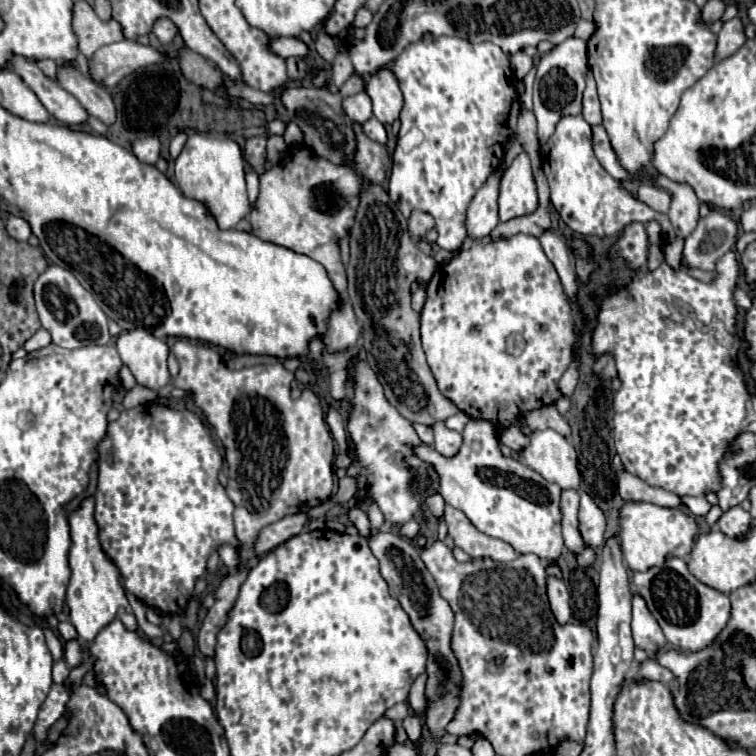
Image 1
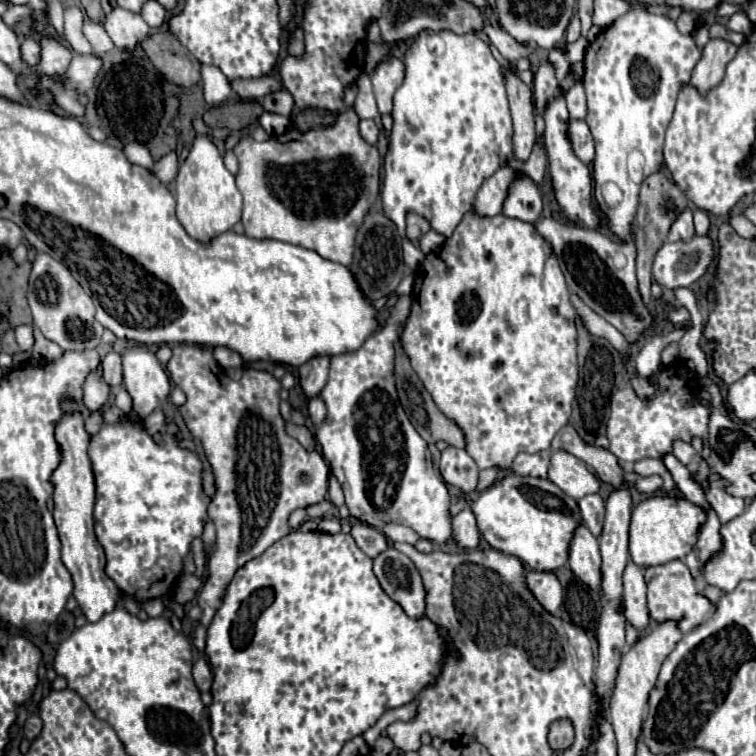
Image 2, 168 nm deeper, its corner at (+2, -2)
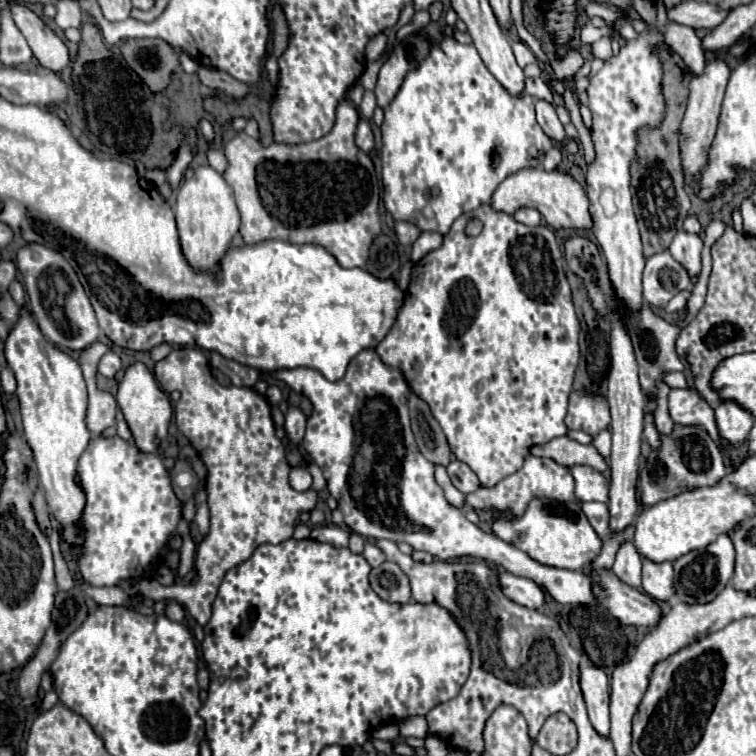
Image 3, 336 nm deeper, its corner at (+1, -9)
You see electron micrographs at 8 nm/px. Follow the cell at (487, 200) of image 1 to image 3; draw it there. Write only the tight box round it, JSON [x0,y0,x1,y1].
[492,169,592,233]

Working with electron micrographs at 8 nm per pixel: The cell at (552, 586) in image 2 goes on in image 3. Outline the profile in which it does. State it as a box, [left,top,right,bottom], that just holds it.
[498,571,544,609]

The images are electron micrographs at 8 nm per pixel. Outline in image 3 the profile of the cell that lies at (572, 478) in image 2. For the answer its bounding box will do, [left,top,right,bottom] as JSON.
[572,467,608,501]

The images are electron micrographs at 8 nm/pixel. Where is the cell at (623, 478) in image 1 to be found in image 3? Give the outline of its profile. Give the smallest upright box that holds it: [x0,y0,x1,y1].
[530,435,606,471]

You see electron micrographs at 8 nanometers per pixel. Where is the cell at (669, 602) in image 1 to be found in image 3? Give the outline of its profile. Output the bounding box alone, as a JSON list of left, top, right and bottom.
[642,559,674,601]

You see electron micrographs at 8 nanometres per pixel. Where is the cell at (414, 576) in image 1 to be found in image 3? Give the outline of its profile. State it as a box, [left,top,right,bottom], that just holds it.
[370,561,410,603]

